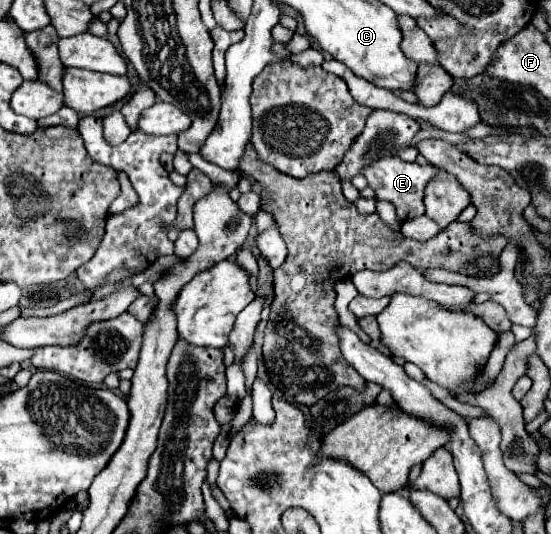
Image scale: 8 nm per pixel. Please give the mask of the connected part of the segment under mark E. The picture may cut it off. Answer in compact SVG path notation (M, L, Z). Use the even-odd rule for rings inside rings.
M385 156L379 162L373 162L371 166L367 166L363 170L363 176L367 178L369 186L375 190L375 198L377 200L387 200L395 206L397 210L397 218L399 222L405 222L407 218L417 218L421 214L425 214L425 206L423 206L423 188L427 186L427 182L433 178L433 168L431 164L417 164L417 162L403 162L395 156Z

